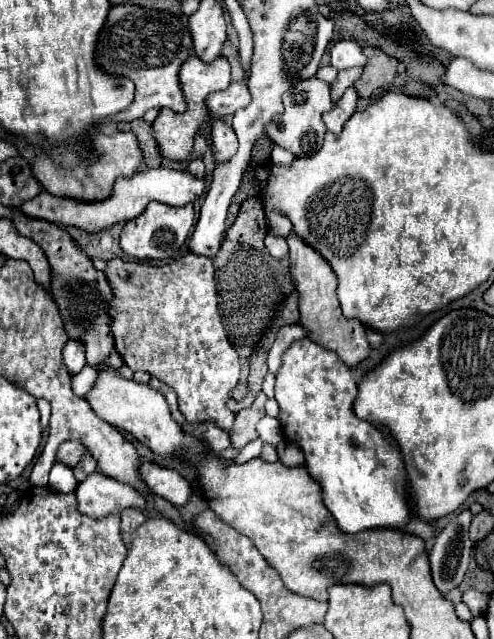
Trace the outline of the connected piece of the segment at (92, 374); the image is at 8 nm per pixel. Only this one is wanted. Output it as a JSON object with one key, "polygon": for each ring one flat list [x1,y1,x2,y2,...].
{"polygon":[[86,365,78,375,74,375,74,379,72,379,72,391,78,397,84,397,88,393,88,389,92,389,94,381,96,381,96,371]]}

